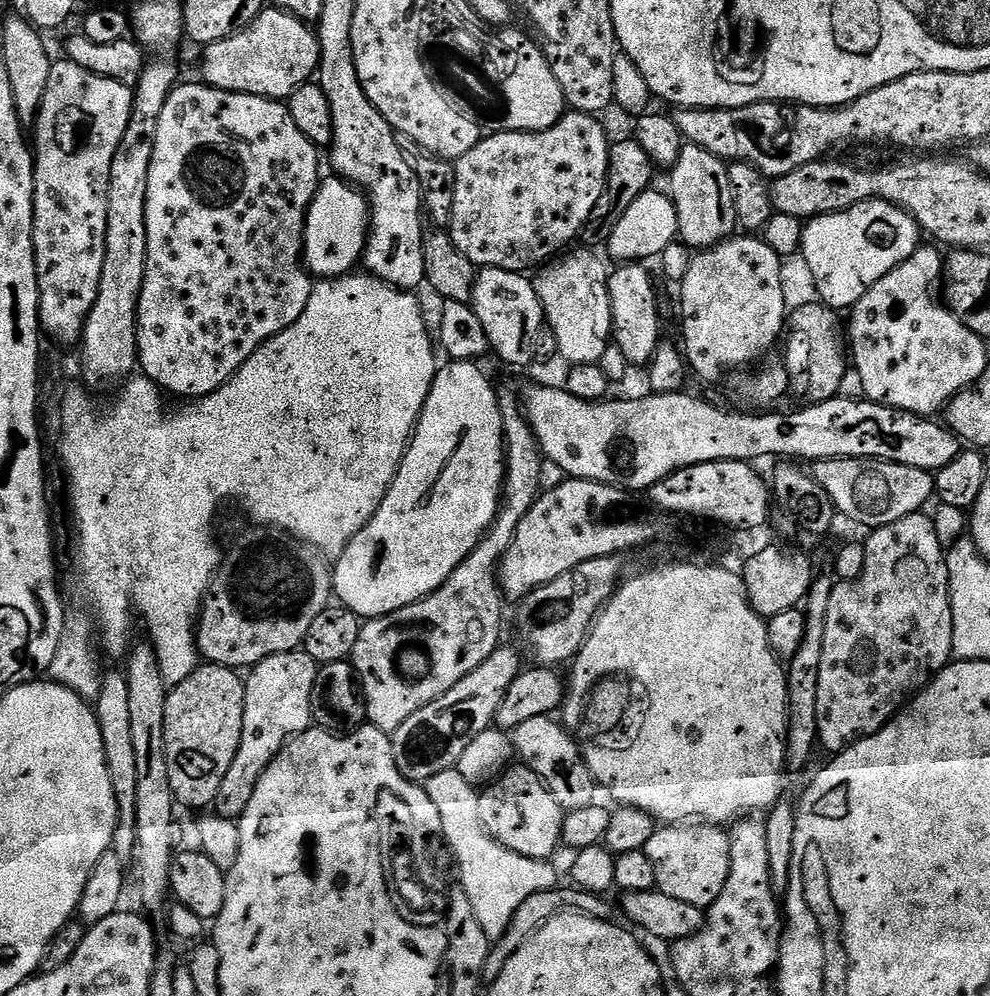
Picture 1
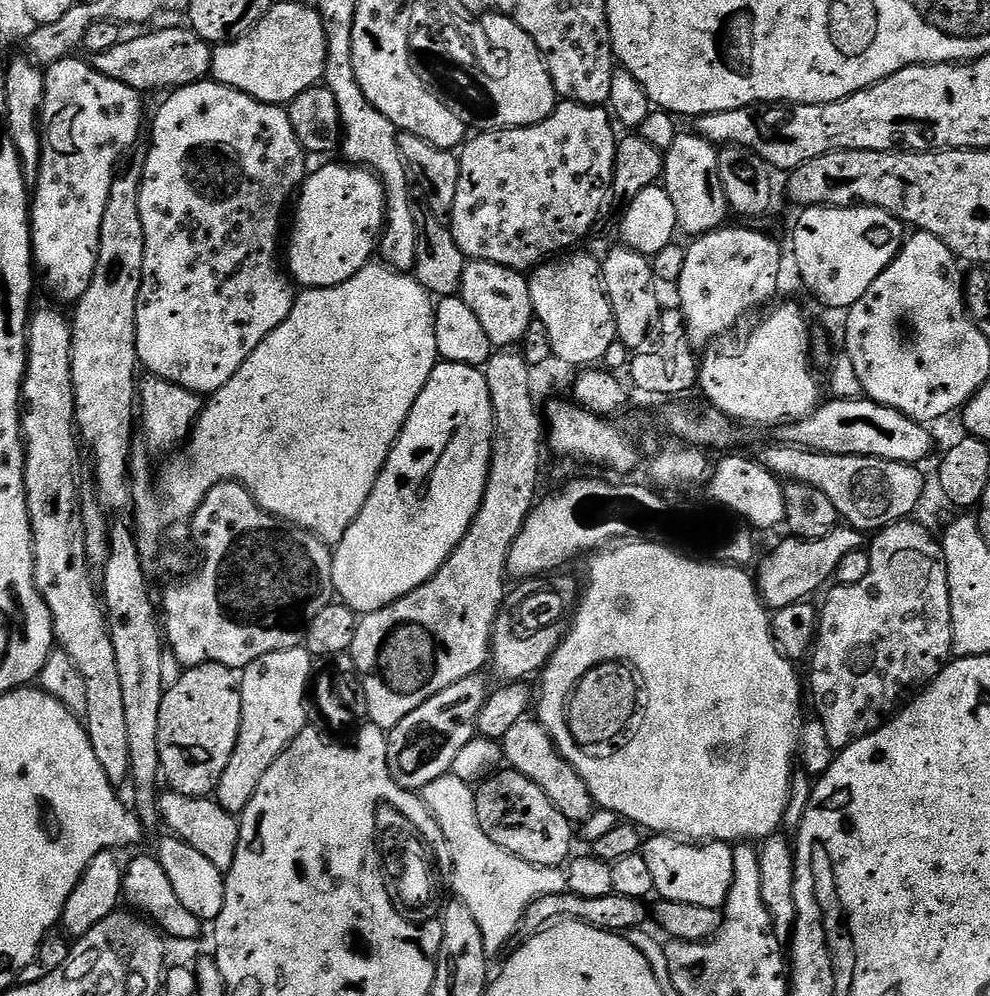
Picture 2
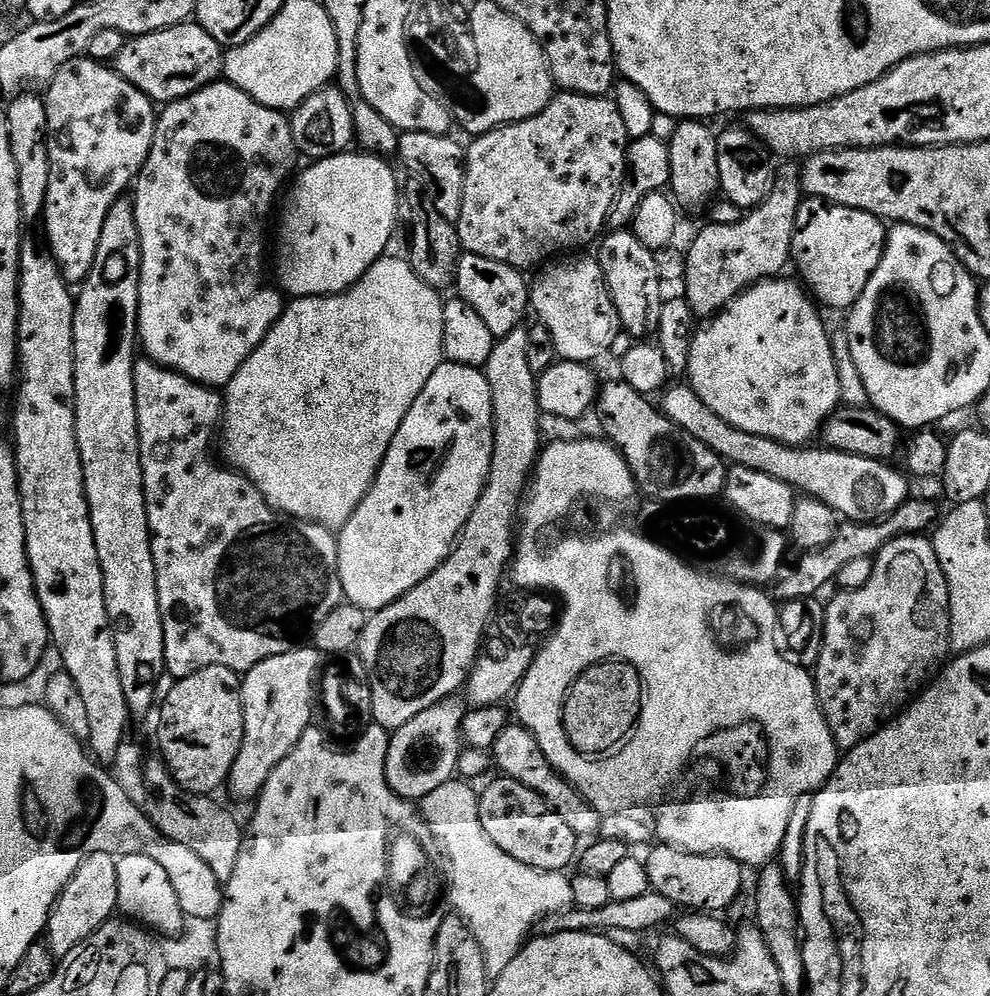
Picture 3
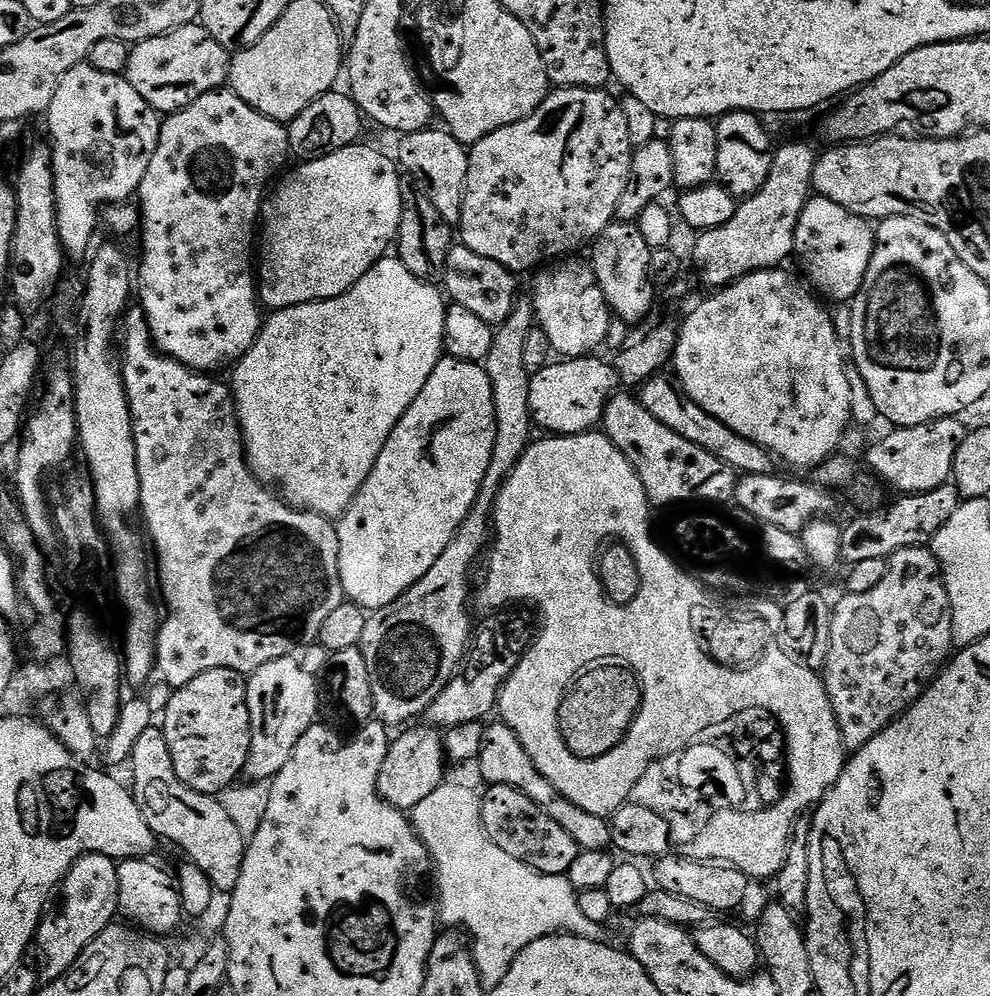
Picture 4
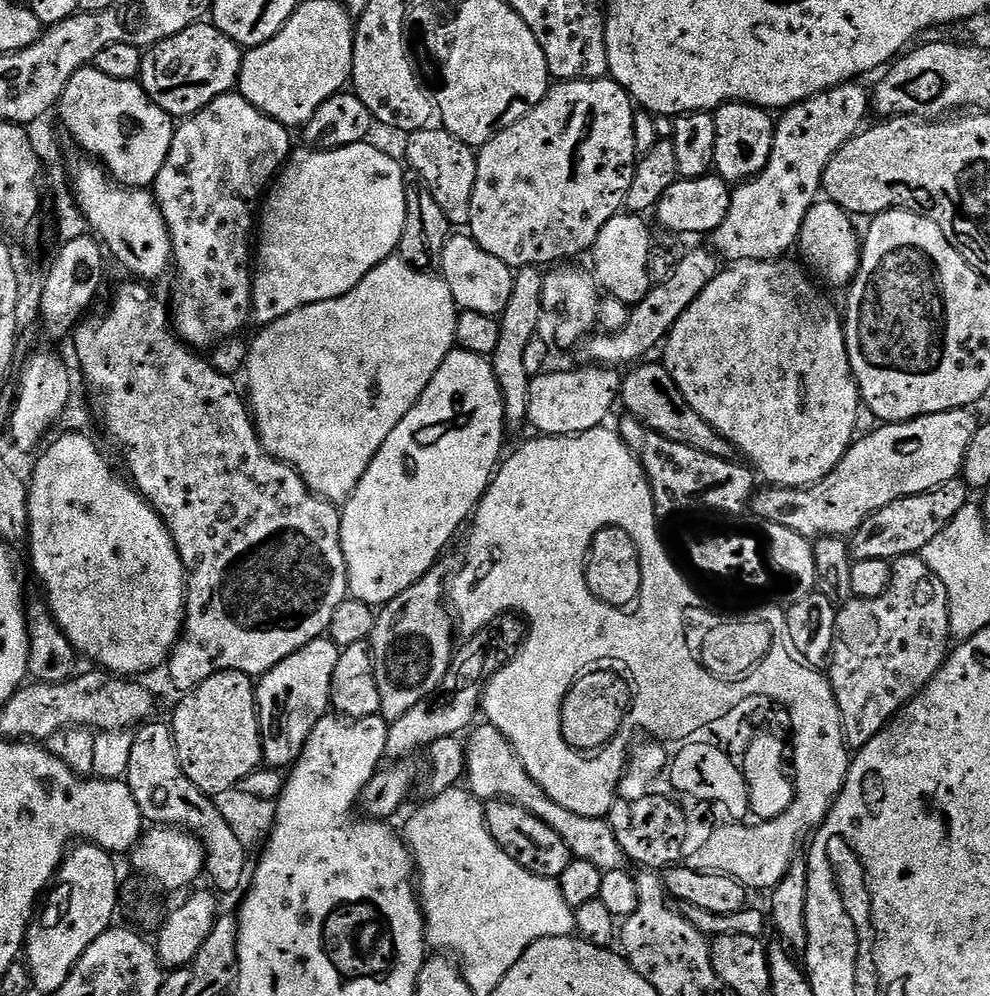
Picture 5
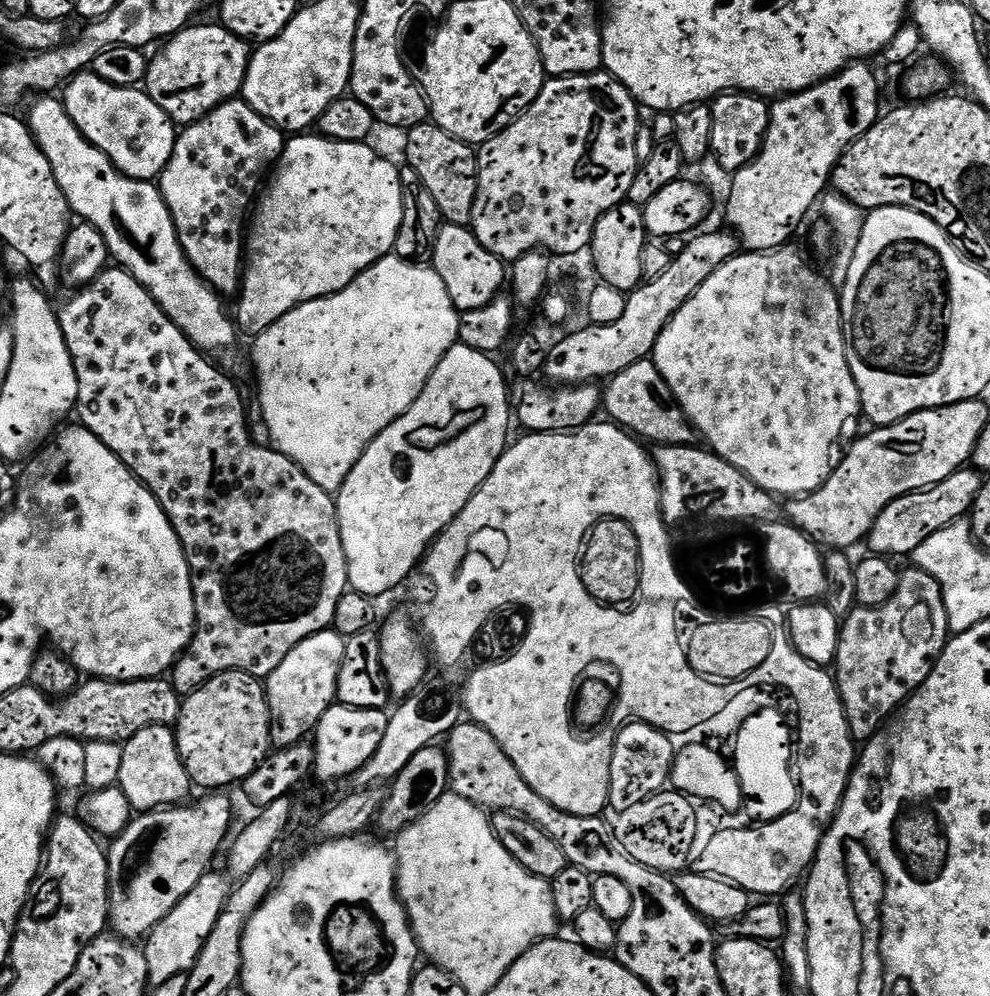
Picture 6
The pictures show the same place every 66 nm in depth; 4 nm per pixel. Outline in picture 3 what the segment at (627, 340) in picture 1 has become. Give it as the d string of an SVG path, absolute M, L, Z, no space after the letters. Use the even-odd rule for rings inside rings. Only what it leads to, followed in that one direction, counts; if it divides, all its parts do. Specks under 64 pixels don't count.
M630 230L609 231L599 244L598 261L604 271L609 296L617 308L621 329L629 332L633 338L647 337L654 324L654 313L662 303L662 283L655 272L655 251L642 246L642 242L638 242L638 238Z

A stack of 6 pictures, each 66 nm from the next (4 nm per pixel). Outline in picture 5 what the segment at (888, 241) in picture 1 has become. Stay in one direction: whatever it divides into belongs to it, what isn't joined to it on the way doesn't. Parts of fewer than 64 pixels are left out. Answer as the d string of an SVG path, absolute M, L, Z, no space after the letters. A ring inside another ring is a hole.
M824 198L813 204L800 227L798 252L800 248L801 254L804 255L805 261L803 260L803 263L821 281L824 279L826 283L833 284L836 290L851 285L860 265L862 236L859 231L856 233L856 228L852 223L854 223L854 220L849 213L843 212L837 204L833 204L831 200Z

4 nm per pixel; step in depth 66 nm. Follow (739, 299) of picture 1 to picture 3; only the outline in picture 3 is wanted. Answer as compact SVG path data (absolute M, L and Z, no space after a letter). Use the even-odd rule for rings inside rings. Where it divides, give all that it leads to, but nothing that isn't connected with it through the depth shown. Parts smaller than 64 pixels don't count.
M784 162L781 165L775 173L771 192L759 207L753 208L734 225L706 223L705 228L693 238L692 245L687 246L687 268L682 292L697 317L715 316L735 296L753 284L779 277L783 273L780 271L789 267L792 235L802 199L801 165L796 162Z

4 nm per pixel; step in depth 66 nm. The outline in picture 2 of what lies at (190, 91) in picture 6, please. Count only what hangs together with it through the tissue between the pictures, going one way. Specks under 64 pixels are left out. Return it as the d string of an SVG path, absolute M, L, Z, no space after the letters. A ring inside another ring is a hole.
M183 27L148 32L133 40L121 39L118 46L95 53L90 60L92 68L98 70L98 74L106 74L106 78L114 78L114 82L122 82L141 94L152 92L155 88L172 90L196 84L211 73L213 45L207 44L191 27Z

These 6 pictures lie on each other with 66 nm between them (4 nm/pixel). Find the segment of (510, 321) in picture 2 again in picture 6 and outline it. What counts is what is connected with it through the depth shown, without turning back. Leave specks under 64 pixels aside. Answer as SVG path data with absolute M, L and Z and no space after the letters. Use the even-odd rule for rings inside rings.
M441 223L440 233L430 253L430 267L442 278L446 294L454 302L457 312L463 314L478 310L501 295L500 287L506 284L506 264L499 260L472 233L471 227L463 224Z

